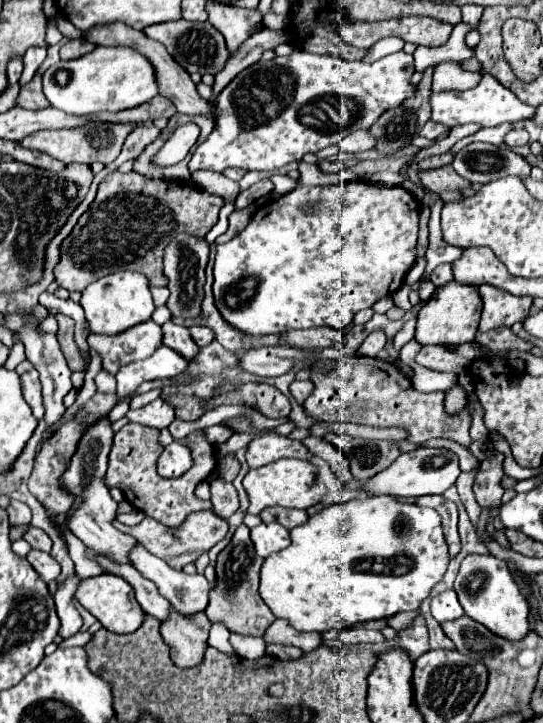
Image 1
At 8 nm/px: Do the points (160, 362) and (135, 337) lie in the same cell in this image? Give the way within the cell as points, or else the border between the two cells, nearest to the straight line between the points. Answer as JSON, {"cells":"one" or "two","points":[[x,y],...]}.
{"cells":"two","points":[[115,376],[121,367],[151,357],[163,344]]}

